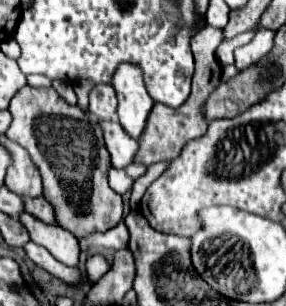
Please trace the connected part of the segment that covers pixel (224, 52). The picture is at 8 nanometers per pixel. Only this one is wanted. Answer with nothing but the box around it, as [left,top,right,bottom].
[216,28,256,66]

